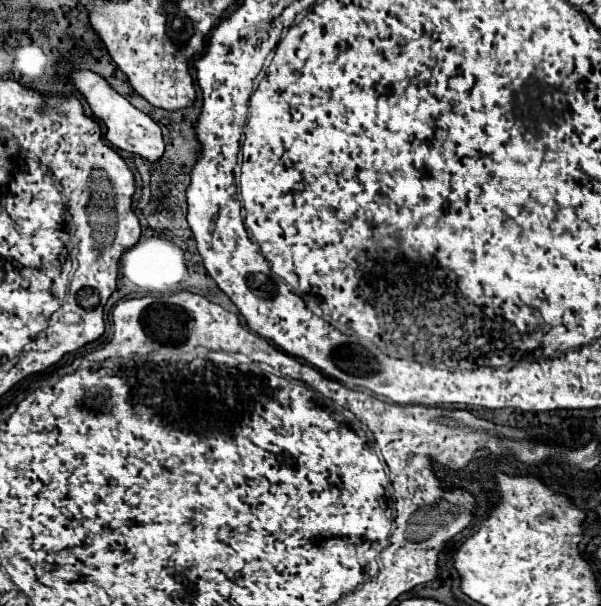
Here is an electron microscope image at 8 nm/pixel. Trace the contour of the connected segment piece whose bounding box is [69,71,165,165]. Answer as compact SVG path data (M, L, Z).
M77 71L71 73L69 79L75 83L75 87L85 95L89 107L93 109L95 119L99 119L105 127L107 127L107 135L105 139L115 145L117 149L135 153L139 157L143 157L149 163L157 163L165 151L165 143L163 143L163 135L161 135L161 127L143 111L139 111L137 107L133 107L123 95L119 95L117 91L113 91L103 77L99 77L97 73L91 71Z

